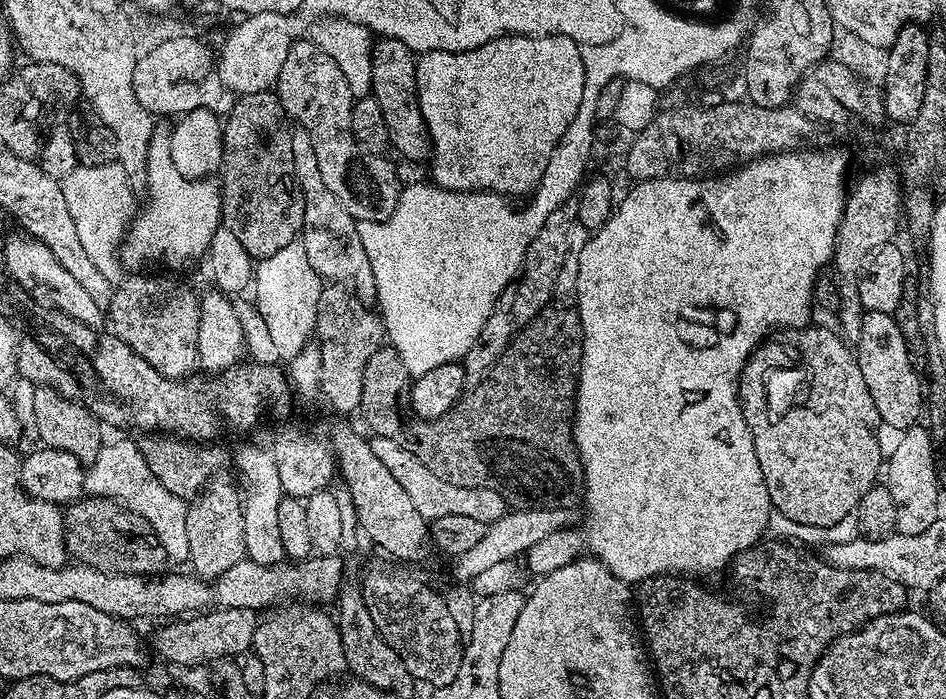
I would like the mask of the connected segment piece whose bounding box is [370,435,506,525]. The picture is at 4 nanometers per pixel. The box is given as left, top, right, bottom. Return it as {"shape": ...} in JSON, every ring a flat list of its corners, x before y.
{"shape":[[373,435,370,443,378,462,382,462,382,466,390,470,390,475,398,482,398,486,406,490,410,502,414,502,418,514,422,514,425,521,446,518,446,514,462,514,469,518,478,518,478,522,489,525,504,516,506,511,504,499,494,490,454,486,438,478,438,474,432,474,430,470,426,470,426,466,422,466,422,462,418,462,414,454,410,454,408,450,402,450,402,446,398,446,398,442,390,442,390,438]]}

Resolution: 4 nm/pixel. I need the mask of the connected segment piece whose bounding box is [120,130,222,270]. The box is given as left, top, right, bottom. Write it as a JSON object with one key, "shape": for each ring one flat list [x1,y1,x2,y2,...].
{"shape":[[153,131,148,147,146,162,146,193,148,201,135,213,134,219,124,233,124,242,120,245,120,262,125,269,140,270,143,264,157,260,168,268,188,268,195,260,203,261,207,257,211,240,215,232,222,227,220,214,220,185,215,179,188,179,175,168,171,160,171,138,167,131]]}

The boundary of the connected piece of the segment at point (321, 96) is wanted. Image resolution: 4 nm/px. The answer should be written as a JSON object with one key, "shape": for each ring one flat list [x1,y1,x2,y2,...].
{"shape":[[296,39,286,54,286,62,282,62,282,70,276,79,274,91,280,97,289,121,297,128,304,128,306,134,310,134,310,142,314,142,314,154,318,154,318,170,322,170,322,178,330,194,334,194,334,198,342,202,346,214,350,214,357,222,388,220,398,206,402,181,395,166,388,161,387,155,375,156,374,153,367,152,354,138,350,126,354,97,350,94,350,86,346,86,346,77,342,75,342,70,338,70,334,63,334,58,330,58,326,50,319,48,315,39]]}

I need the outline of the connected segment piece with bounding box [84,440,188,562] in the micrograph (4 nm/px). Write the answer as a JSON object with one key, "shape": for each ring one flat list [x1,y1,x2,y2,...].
{"shape":[[116,440,113,444,105,443,100,449,98,458,87,465,84,473,84,490,90,496,107,496,119,502,123,507,138,513,154,530,160,544,166,550,169,561,188,560,188,539,186,538,186,514,188,504,179,500,158,478,151,473,146,458,139,452,131,440]]}

